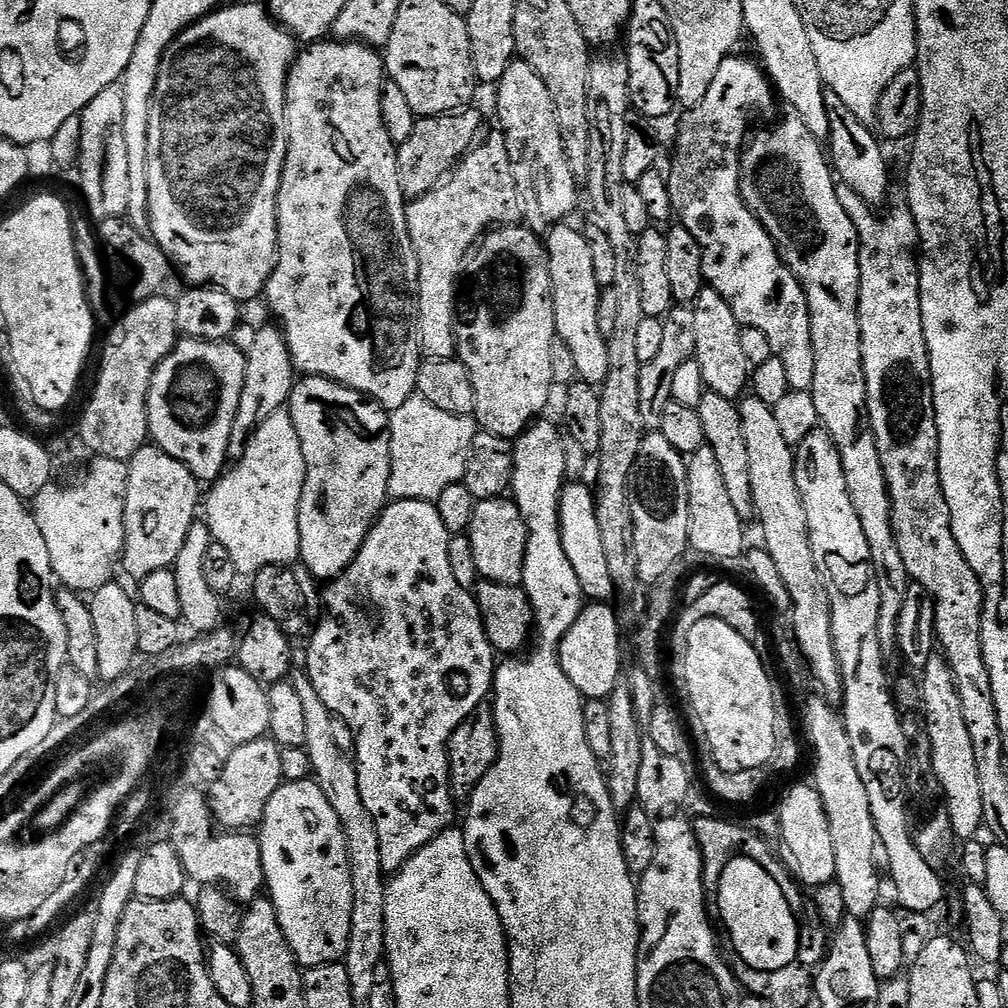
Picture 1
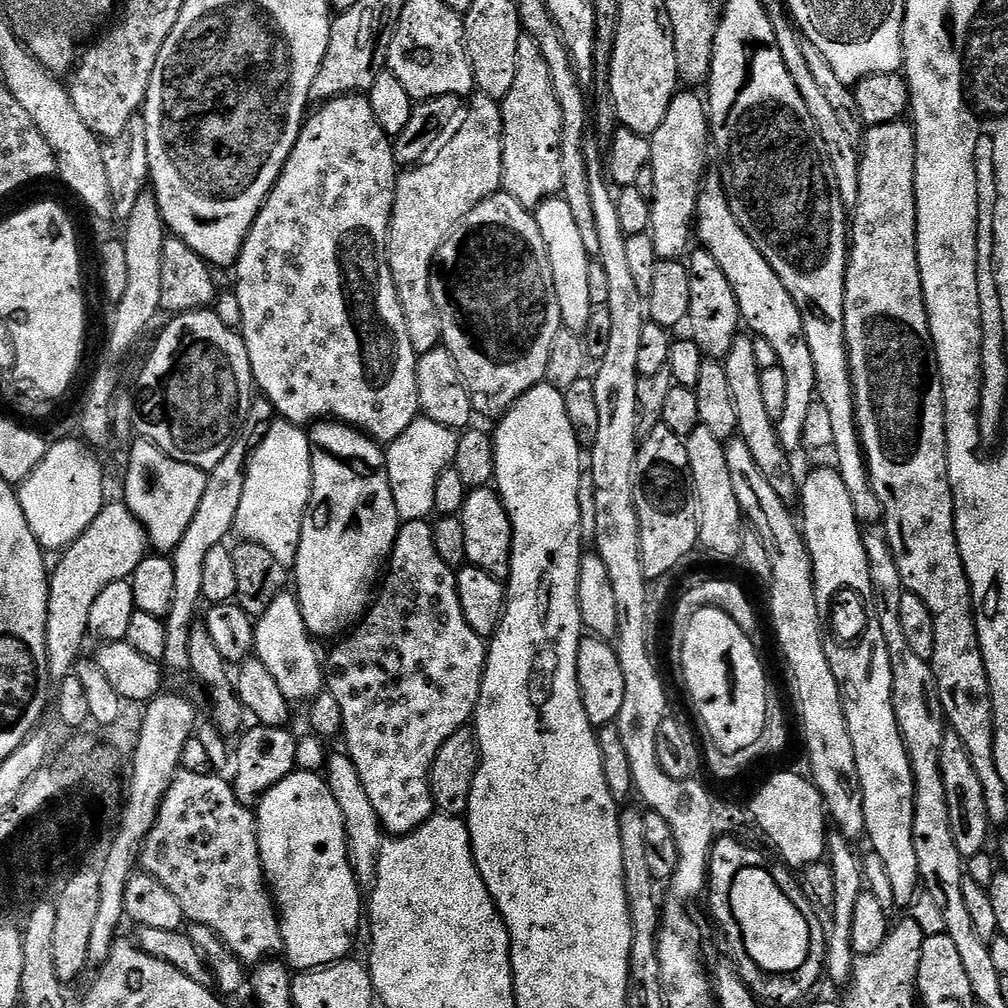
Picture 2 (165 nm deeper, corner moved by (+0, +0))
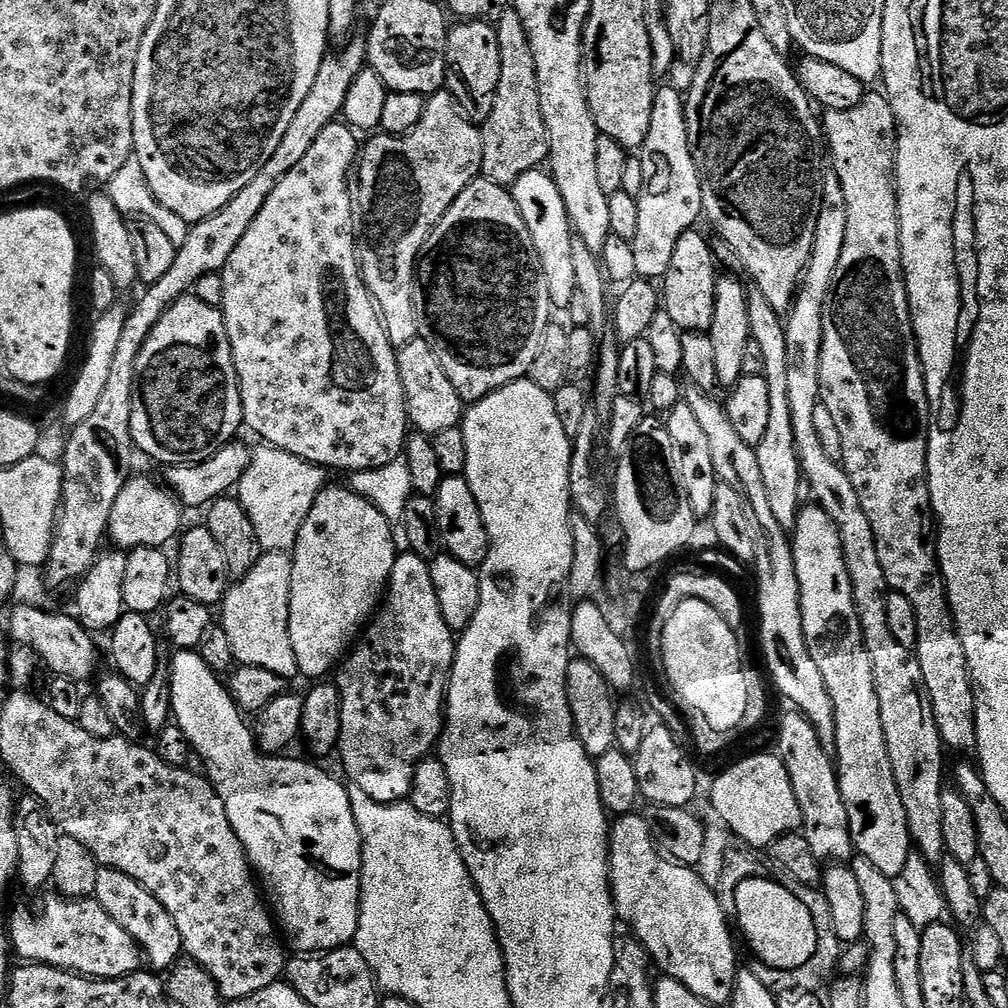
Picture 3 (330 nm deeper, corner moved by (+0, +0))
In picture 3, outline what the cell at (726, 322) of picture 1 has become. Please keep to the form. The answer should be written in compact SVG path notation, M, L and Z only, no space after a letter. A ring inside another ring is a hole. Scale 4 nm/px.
M700 230L682 234L678 246L674 249L674 258L670 270L662 278L662 308L674 318L681 333L708 332L714 322L714 304L716 302L716 282L718 279L718 261L713 245L708 245Z

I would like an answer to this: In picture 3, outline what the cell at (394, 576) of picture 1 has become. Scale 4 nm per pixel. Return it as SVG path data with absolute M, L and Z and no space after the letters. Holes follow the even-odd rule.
M401 551L394 562L386 599L378 615L367 625L362 639L347 653L334 676L334 683L342 694L338 758L344 763L347 779L370 794L374 802L399 804L411 797L416 764L437 747L444 730L448 682L456 662L457 643L434 590L431 563L417 552Z

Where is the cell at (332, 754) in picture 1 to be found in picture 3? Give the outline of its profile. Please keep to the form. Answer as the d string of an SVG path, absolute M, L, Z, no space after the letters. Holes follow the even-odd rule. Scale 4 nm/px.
M264 552L255 567L247 575L239 577L224 595L224 621L222 627L230 638L237 665L261 667L285 678L295 677L298 662L294 658L294 646L290 642L290 594L292 593L292 557L286 552Z

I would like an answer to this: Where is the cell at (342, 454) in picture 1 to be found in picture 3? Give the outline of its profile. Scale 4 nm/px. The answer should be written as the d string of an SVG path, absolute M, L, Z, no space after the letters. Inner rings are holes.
M326 486L320 492L291 553L290 642L294 646L294 658L301 677L309 676L312 682L327 677L324 675L328 671L331 673L345 659L350 645L365 631L366 625L381 607L398 555L392 532L394 525L365 496L359 496L351 487Z

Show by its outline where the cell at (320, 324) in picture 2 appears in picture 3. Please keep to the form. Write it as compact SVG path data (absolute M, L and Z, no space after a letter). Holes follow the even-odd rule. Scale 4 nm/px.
M343 122L326 126L322 134L318 134L318 142L310 146L306 158L298 162L285 177L278 182L274 192L262 206L250 228L246 230L242 240L230 254L224 271L220 273L225 290L225 302L222 307L226 330L230 338L230 346L234 354L234 366L240 383L240 397L244 411L244 424L252 432L261 436L265 445L281 448L292 452L298 458L308 460L325 470L337 468L340 472L355 474L365 472L371 468L382 468L401 459L405 455L408 437L410 435L410 421L408 419L408 403L402 384L402 374L396 361L398 350L390 342L384 329L384 322L380 318L380 309L368 287L364 285L364 277L360 275L360 257L358 255L358 220L354 215L354 192L348 189L348 175L353 175L358 164L358 157L362 151L361 141L357 133Z

